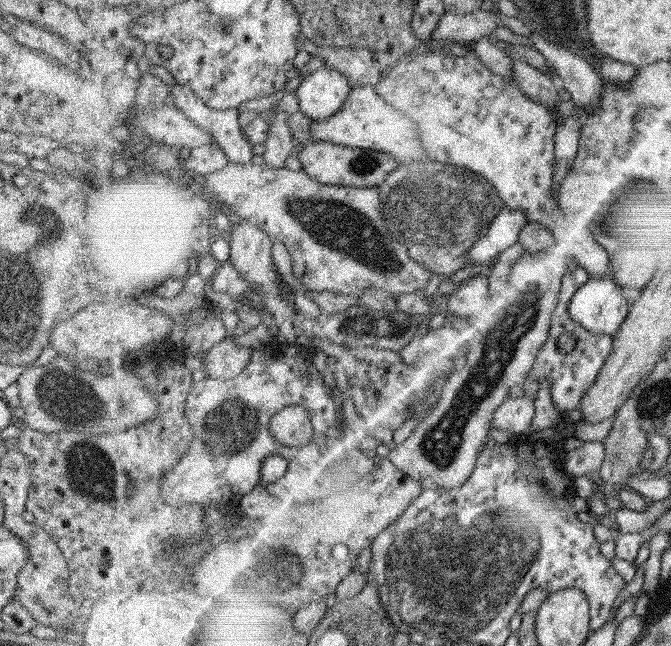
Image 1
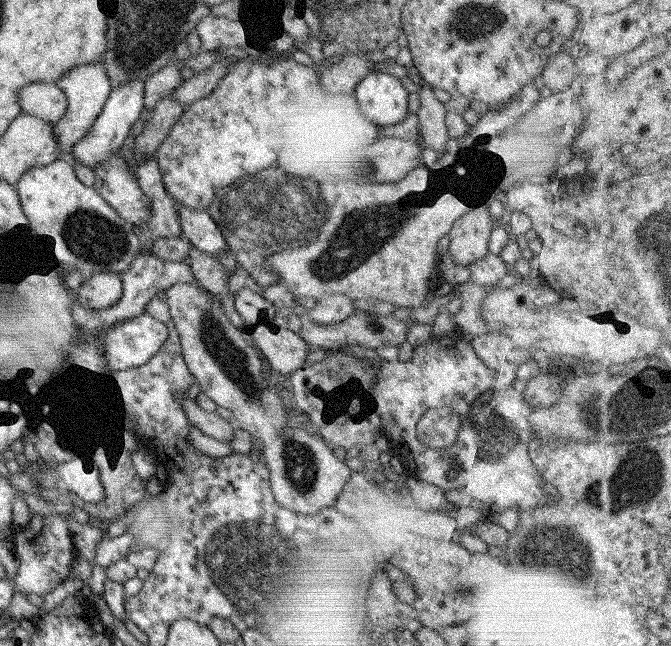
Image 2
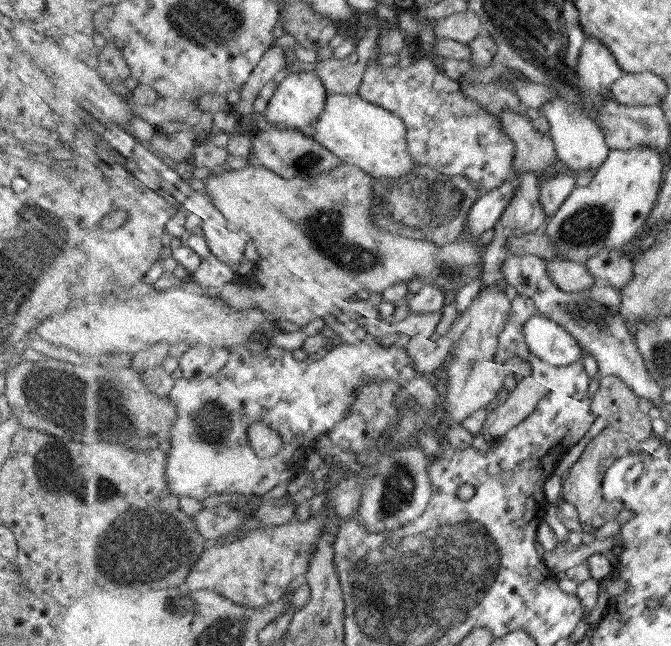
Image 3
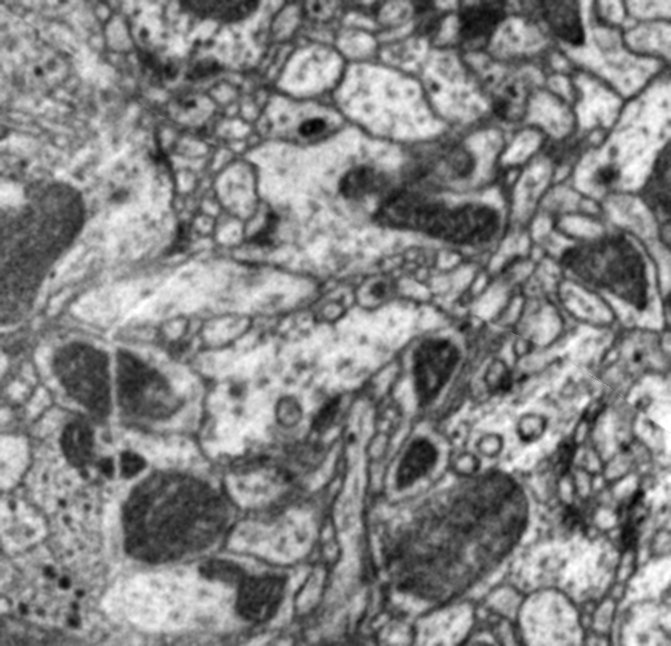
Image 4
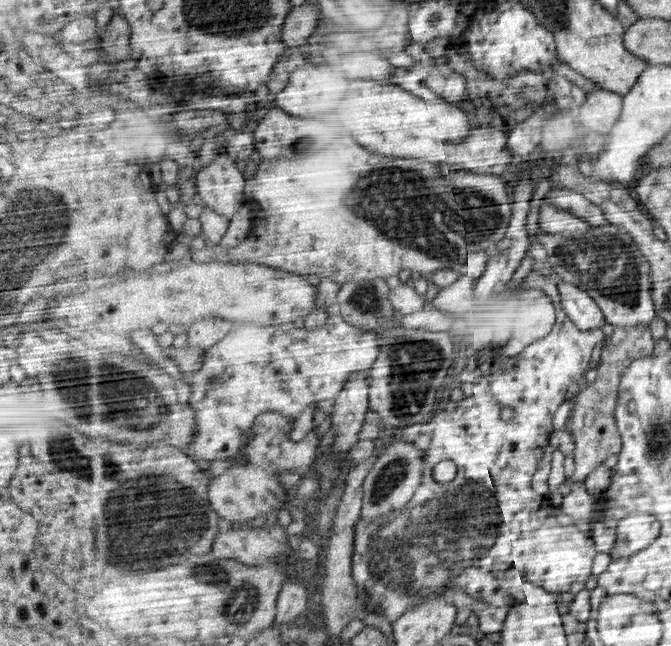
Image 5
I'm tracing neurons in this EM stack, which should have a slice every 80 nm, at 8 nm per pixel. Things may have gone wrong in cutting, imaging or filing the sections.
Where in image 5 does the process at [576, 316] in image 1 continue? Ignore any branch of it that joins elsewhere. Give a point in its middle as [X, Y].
[579, 304]

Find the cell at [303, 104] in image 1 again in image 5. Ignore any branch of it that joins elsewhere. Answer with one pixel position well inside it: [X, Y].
[316, 90]

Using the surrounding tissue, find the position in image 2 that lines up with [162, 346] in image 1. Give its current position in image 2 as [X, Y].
[555, 354]

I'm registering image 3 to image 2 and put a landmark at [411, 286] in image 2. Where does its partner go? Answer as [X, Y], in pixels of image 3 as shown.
[289, 293]

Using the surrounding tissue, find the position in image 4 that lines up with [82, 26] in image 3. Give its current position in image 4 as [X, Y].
[90, 1]

